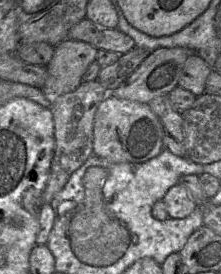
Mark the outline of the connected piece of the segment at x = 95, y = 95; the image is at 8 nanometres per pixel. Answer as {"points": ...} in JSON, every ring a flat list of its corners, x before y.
{"points":[[98,80,82,82,74,91,61,95,51,104,54,120,55,149,50,174,42,194,43,204,51,203,74,171,93,153,93,123,99,104,110,94]]}

